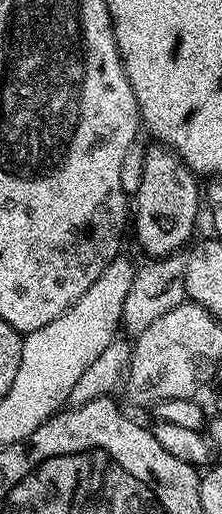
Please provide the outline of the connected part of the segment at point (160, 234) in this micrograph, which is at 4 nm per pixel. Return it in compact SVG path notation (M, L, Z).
M172 148L149 150L145 154L145 163L141 166L141 183L137 186L137 206L135 202L135 218L137 214L137 230L143 241L149 245L154 259L162 259L166 255L176 255L180 246L193 234L197 226L197 209L203 206L203 190L197 187L199 181L195 171L186 164L185 159Z

